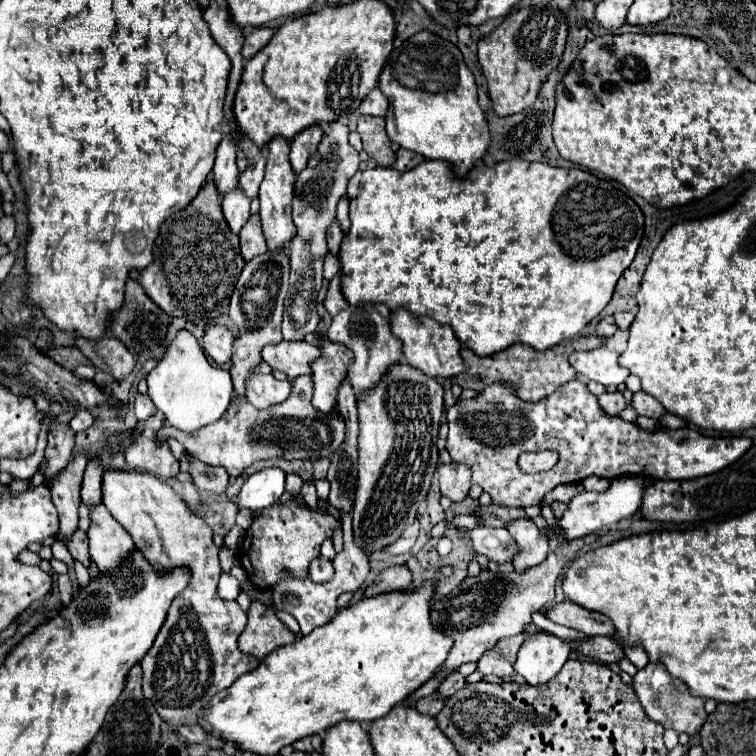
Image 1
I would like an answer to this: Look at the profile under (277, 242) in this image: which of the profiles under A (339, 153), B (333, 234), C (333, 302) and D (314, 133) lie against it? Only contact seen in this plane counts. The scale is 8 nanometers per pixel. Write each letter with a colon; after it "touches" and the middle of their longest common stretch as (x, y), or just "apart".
A: touches (291, 213)
B: apart
C: apart
D: touches (289, 160)

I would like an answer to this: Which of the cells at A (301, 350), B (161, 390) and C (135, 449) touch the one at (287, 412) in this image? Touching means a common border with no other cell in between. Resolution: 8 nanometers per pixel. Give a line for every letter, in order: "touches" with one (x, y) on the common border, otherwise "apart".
A: touches (301, 375)
B: touches (202, 426)
C: touches (154, 436)

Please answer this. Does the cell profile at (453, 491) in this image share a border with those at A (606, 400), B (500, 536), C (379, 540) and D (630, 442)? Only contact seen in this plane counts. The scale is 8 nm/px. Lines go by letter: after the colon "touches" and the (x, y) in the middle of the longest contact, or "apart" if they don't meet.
A: apart
B: apart
C: touches (436, 469)
D: touches (467, 466)

